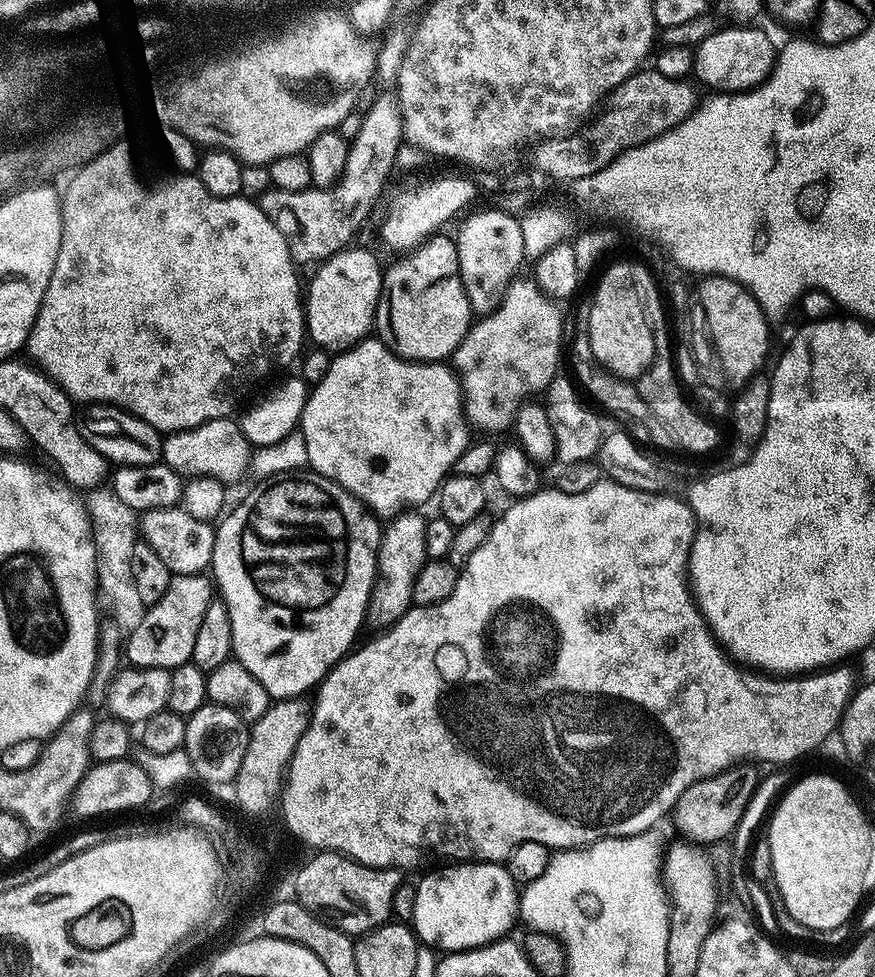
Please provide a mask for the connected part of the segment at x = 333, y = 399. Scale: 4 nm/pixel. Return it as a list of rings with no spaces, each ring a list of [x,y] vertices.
[[[378,338],[361,340],[352,348],[333,355],[330,370],[326,370],[326,378],[318,382],[308,393],[308,401],[300,419],[298,430],[304,435],[308,468],[320,476],[330,478],[338,486],[342,486],[354,498],[364,503],[369,512],[380,518],[395,518],[401,512],[419,509],[428,499],[435,497],[440,490],[440,484],[445,476],[453,471],[459,456],[469,448],[470,425],[464,415],[464,403],[460,391],[460,383],[453,369],[444,362],[417,362],[415,360],[401,360]]]

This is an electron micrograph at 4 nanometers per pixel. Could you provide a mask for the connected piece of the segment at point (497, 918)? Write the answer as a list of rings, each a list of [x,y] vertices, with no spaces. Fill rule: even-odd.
[[[452,862],[437,868],[437,872],[425,871],[416,884],[410,927],[421,945],[445,953],[466,952],[511,933],[520,915],[520,892],[503,863]]]

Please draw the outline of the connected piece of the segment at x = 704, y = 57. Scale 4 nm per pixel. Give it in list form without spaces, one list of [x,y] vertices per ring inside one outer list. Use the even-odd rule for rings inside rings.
[[[759,26],[725,27],[711,32],[701,44],[695,45],[695,75],[700,75],[701,82],[709,84],[712,90],[719,90],[724,94],[729,92],[747,92],[750,88],[757,88],[772,73],[772,68],[776,64],[777,45],[775,43],[772,45],[771,38],[762,29],[758,28]]]

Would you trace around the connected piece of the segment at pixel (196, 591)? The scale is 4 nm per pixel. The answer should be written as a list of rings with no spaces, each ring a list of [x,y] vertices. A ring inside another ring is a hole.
[[[173,575],[166,594],[158,602],[147,605],[144,617],[126,641],[126,660],[137,668],[167,668],[169,670],[191,661],[194,638],[202,627],[206,606],[214,599],[214,584],[207,575]]]

